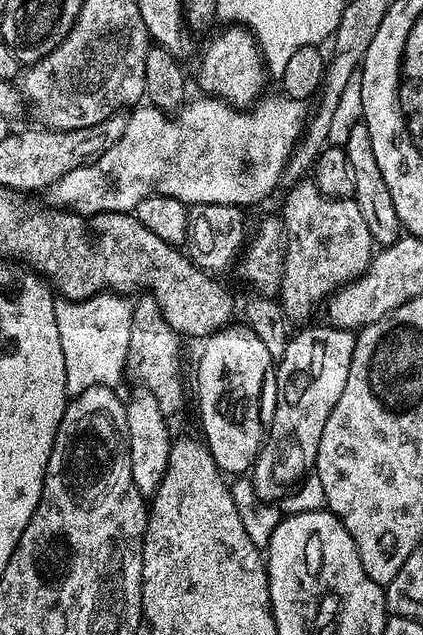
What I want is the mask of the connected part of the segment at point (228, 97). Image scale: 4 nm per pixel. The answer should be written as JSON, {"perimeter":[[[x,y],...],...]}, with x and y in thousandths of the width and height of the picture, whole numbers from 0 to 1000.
{"perimeter":[[[544,38],[522,54],[506,55],[473,85],[473,112],[463,123],[485,150],[525,154],[539,165],[560,170],[593,169],[626,146],[624,123],[629,124],[624,85],[593,47],[565,38]]]}

